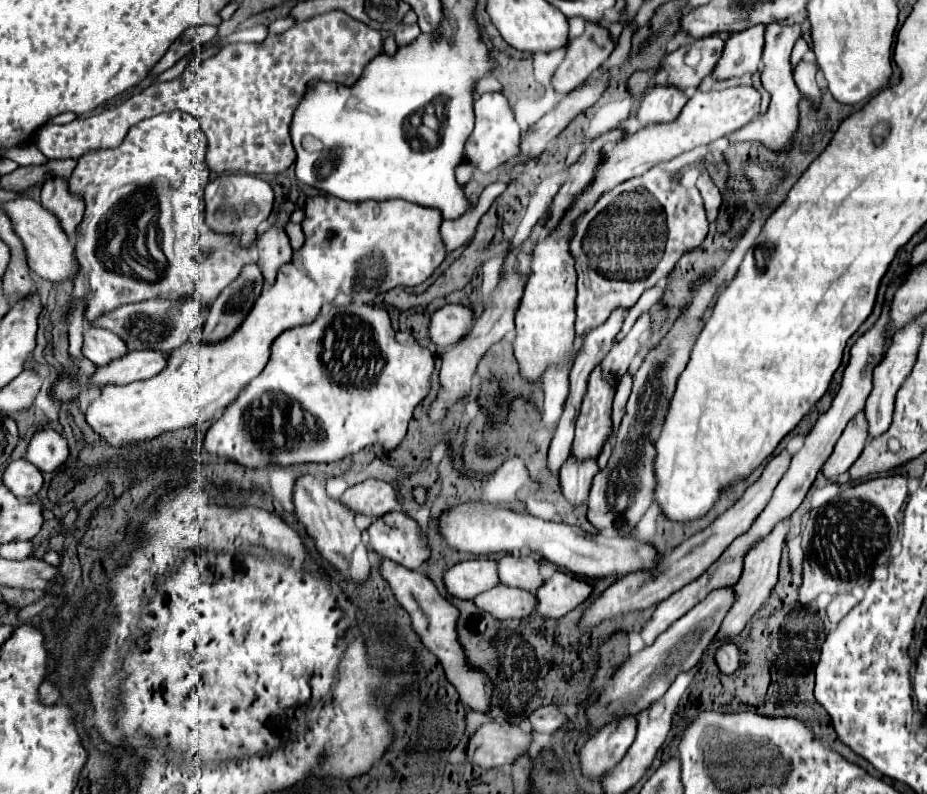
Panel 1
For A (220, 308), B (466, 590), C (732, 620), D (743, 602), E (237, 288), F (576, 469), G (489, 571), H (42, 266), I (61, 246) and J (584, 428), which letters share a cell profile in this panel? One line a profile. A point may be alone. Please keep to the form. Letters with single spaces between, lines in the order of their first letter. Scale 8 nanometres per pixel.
A E
B G
C D
F
H I
J

